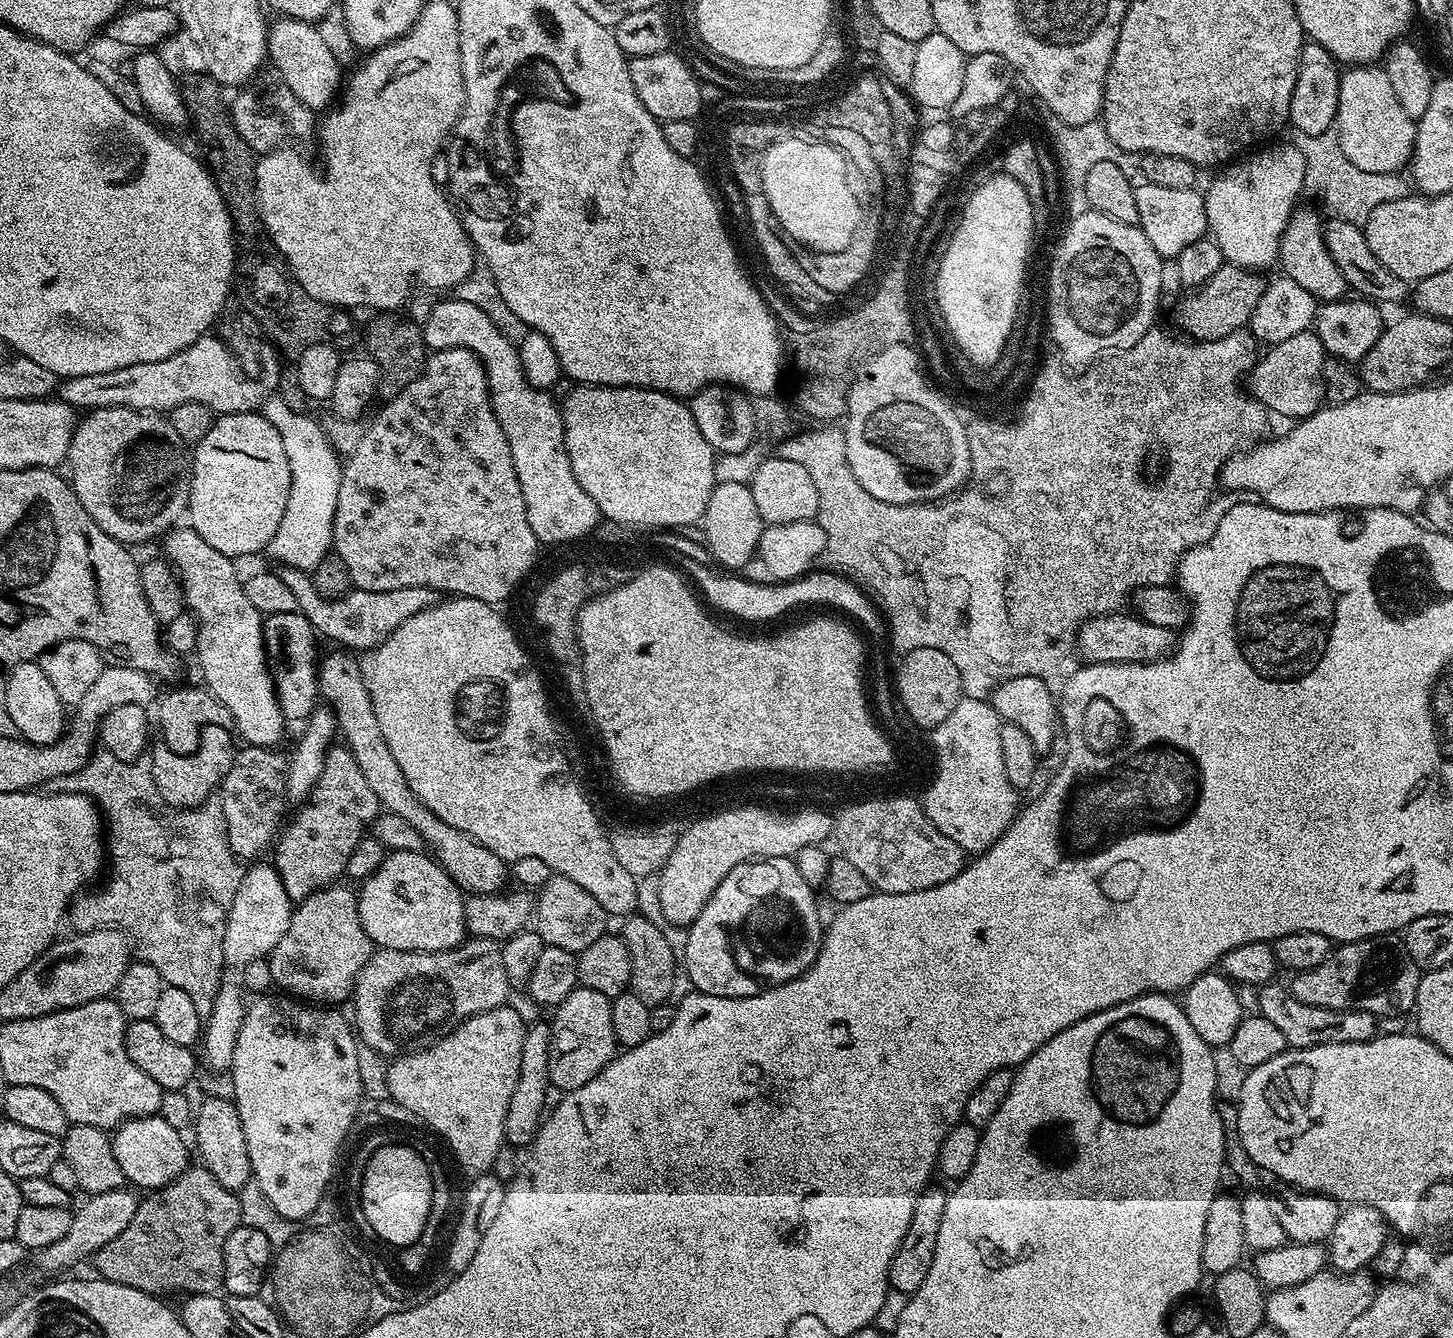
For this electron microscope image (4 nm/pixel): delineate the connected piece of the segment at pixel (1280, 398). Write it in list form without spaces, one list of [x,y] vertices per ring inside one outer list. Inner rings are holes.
[[[1315,331],[1294,334],[1286,342],[1278,342],[1267,349],[1252,365],[1252,371],[1246,377],[1247,391],[1268,409],[1269,413],[1280,416],[1293,416],[1299,422],[1306,416],[1314,415],[1325,403],[1324,379],[1322,370],[1326,353]]]

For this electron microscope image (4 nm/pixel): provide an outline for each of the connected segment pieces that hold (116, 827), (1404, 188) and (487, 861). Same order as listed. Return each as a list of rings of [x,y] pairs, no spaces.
[[[103,750],[97,751],[82,770],[60,777],[58,781],[59,791],[80,792],[84,796],[91,796],[96,801],[96,807],[100,809],[103,819],[106,821],[106,876],[108,872],[108,881],[105,882],[104,889],[97,896],[92,896],[89,900],[84,900],[85,898],[77,899],[71,905],[66,920],[67,923],[70,922],[73,924],[73,929],[76,932],[89,932],[90,930],[98,930],[99,928],[119,928],[121,932],[127,934],[135,941],[138,948],[138,943],[140,943],[140,948],[144,951],[143,959],[147,963],[152,964],[154,970],[158,970],[158,974],[164,980],[167,987],[186,990],[186,994],[190,994],[190,999],[193,1000],[194,1006],[198,1006],[198,1010],[202,1014],[207,1014],[212,1011],[212,1003],[218,994],[224,978],[225,966],[222,942],[224,941],[226,922],[228,921],[227,909],[234,902],[234,894],[240,885],[242,864],[237,856],[226,846],[225,833],[219,827],[216,827],[217,829],[196,828],[196,824],[192,820],[175,820],[171,816],[173,813],[170,811],[169,805],[165,804],[164,799],[160,797],[159,790],[152,792],[152,785],[154,784],[148,784],[148,776],[144,776],[144,772],[136,772],[136,768],[132,762],[114,758],[114,754]]]
[[[1331,131],[1317,136],[1296,132],[1294,143],[1306,162],[1305,189],[1309,193],[1312,191],[1332,211],[1333,217],[1363,226],[1371,211],[1377,209],[1382,203],[1393,202],[1395,199],[1409,195],[1409,181],[1399,180],[1401,178],[1399,175],[1387,172],[1370,174],[1366,170],[1358,170],[1358,166],[1354,166],[1354,162],[1350,162],[1350,158],[1342,154],[1342,146]]]
[[[344,650],[332,651],[336,652],[319,661],[318,692],[321,697],[325,696],[329,700],[327,703],[336,716],[339,735],[342,740],[344,736],[343,743],[351,752],[354,762],[358,762],[362,774],[366,777],[366,783],[374,790],[374,798],[378,798],[381,809],[384,812],[393,812],[398,818],[406,818],[406,822],[410,822],[410,826],[418,830],[422,842],[436,863],[465,893],[499,893],[505,887],[504,879],[507,881],[510,876],[505,861],[454,826],[446,826],[446,822],[435,816],[416,797],[414,790],[410,790],[402,770],[398,770],[398,762],[394,762],[394,754],[390,754],[390,746],[386,746],[382,726],[378,726],[378,714],[374,714],[374,706],[368,693],[368,681],[364,679],[361,665],[356,665],[357,657]]]

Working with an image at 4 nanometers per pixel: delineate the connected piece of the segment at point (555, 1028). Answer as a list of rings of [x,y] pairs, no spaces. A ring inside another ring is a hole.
[[[579,986],[563,1002],[555,1005],[556,1017],[550,1020],[552,1041],[548,1067],[548,1082],[553,1089],[560,1088],[559,1091],[565,1093],[586,1086],[586,1082],[597,1076],[617,1055],[614,1022],[610,1022],[611,1009],[609,996]]]

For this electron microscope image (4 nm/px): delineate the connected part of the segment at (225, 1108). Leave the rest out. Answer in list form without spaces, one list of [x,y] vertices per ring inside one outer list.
[[[212,1096],[209,1100],[204,1100],[194,1112],[194,1133],[196,1132],[196,1148],[194,1144],[194,1152],[200,1155],[199,1163],[206,1170],[210,1170],[210,1174],[214,1174],[214,1178],[218,1178],[218,1182],[222,1186],[226,1186],[226,1190],[239,1193],[240,1188],[244,1188],[250,1184],[252,1180],[252,1167],[250,1166],[250,1150],[246,1150],[246,1134],[242,1134],[242,1118],[238,1114],[235,1103],[231,1099],[223,1100],[220,1096]]]

